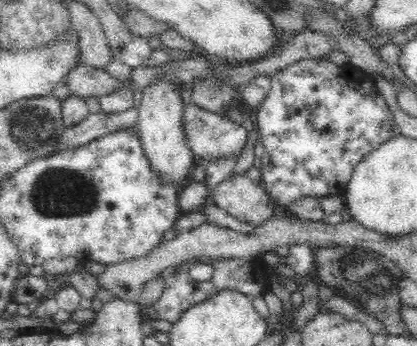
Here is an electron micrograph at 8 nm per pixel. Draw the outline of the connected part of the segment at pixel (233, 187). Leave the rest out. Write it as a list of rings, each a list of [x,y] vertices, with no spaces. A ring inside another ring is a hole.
[[[234,172],[212,191],[211,197],[219,208],[227,211],[237,220],[251,224],[254,227],[263,224],[278,208],[278,205],[267,195],[265,189],[263,189],[260,180],[254,181],[245,177],[243,174]]]

